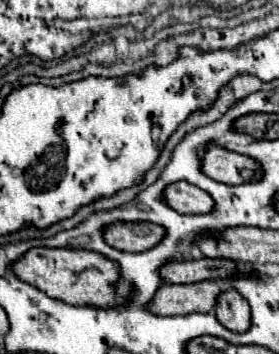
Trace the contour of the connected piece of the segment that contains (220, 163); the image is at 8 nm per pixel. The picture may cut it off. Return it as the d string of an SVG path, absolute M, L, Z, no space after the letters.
M209 143L201 155L201 171L215 181L239 185L259 177L259 165L245 155L233 153L219 143Z

